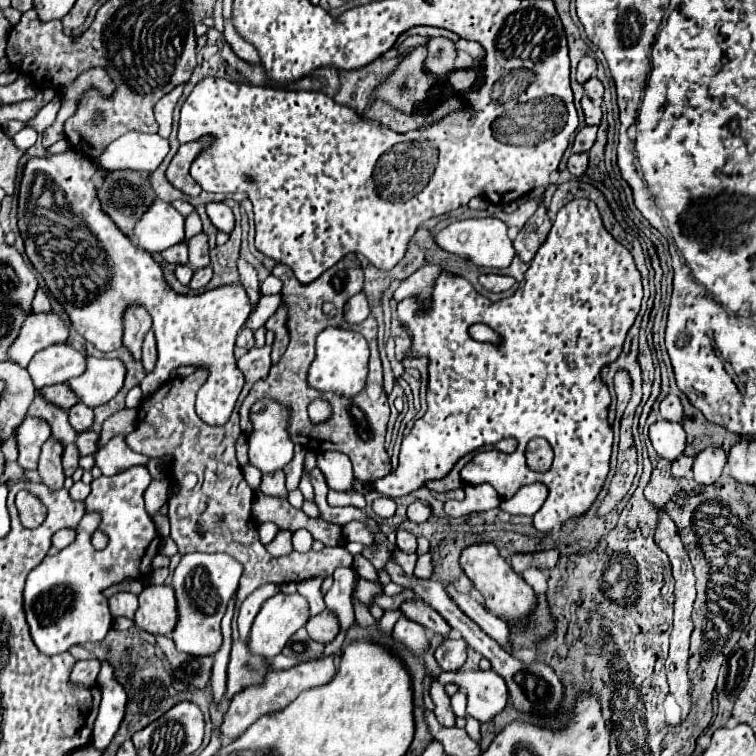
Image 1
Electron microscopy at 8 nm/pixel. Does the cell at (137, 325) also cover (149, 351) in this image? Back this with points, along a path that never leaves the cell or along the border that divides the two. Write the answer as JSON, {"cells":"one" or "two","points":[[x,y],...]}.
{"cells":"two","points":[[141,360],[144,336],[146,335],[147,331],[152,330]]}

